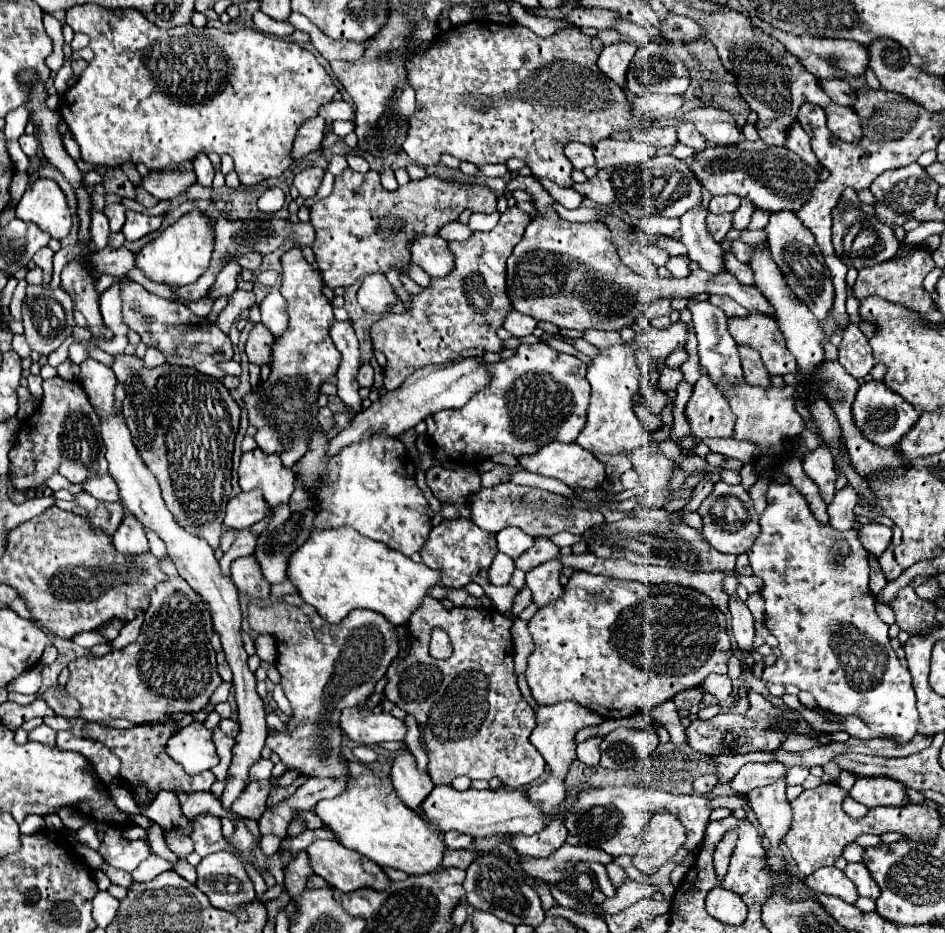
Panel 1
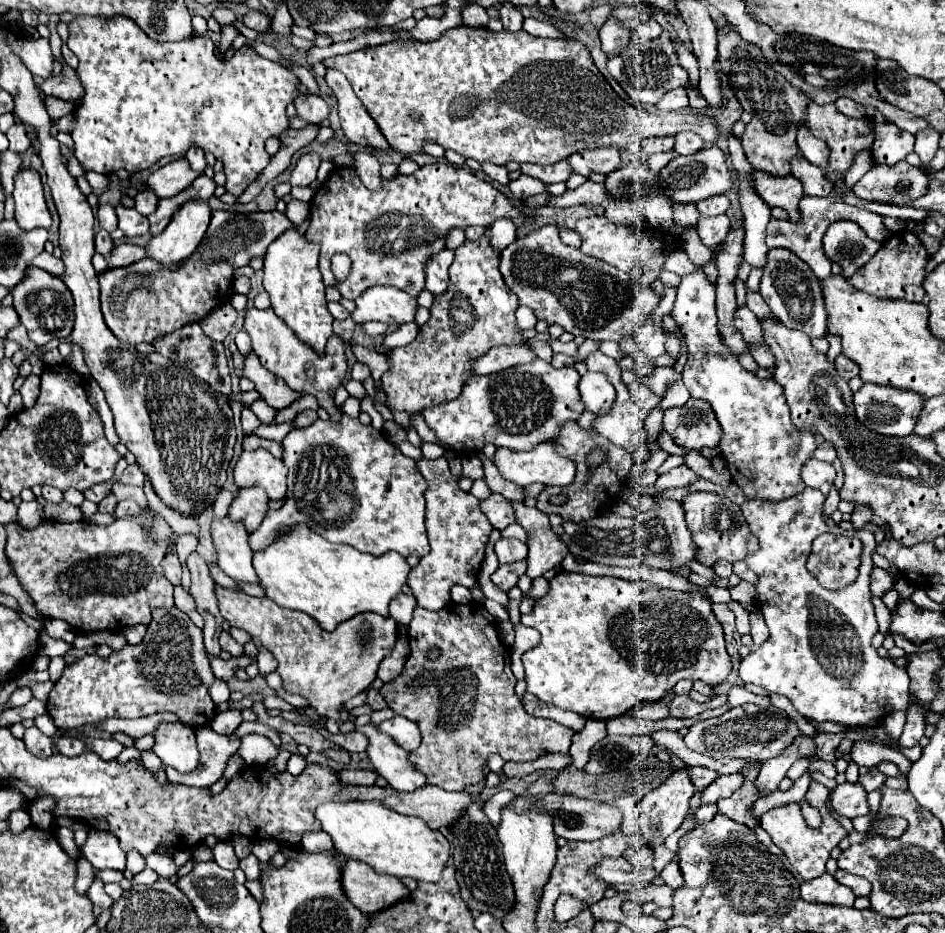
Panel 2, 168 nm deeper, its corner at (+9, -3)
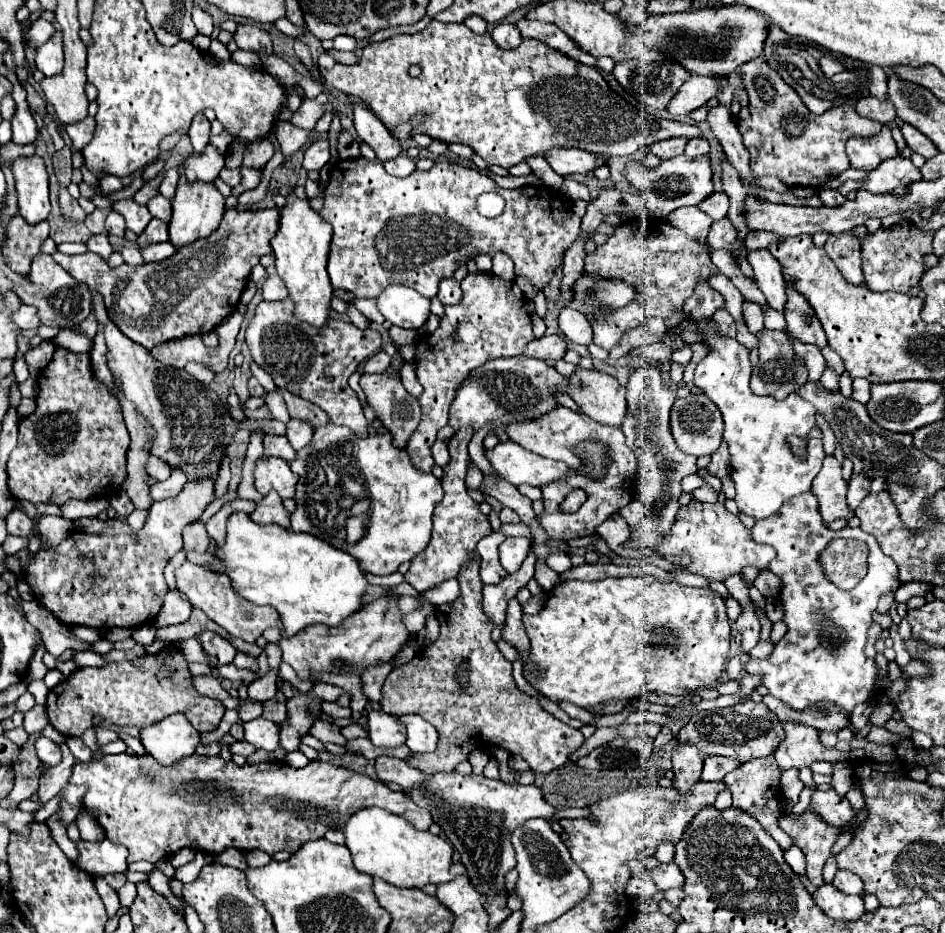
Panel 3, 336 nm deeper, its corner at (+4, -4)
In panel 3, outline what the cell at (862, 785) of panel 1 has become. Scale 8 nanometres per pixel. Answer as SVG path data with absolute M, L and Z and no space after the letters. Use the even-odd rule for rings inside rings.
M814 790L812 794L812 804L810 804L824 820L832 822L832 826L848 826L850 820L854 818L854 810L848 802L846 796L840 796L836 790L820 792Z

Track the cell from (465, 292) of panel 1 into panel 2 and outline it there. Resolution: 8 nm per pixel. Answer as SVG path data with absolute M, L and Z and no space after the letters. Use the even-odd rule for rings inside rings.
M489 231L481 239L465 241L459 249L455 249L455 261L449 267L449 275L451 281L447 293L435 297L435 303L431 307L431 319L419 329L419 335L409 345L393 349L393 353L389 353L391 369L383 375L383 389L389 397L387 407L393 413L395 423L403 429L411 429L411 415L459 397L463 385L471 377L471 365L491 347L517 345L525 341L515 321L515 311L519 303L517 297L507 289L503 277L499 277L499 255L489 245Z

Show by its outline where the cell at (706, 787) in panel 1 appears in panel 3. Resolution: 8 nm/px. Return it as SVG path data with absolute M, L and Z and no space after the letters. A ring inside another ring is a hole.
M708 756L704 760L704 770L702 770L702 780L712 782L712 780L722 780L728 772L732 772L736 766L740 766L738 760L734 758L724 758L724 756Z

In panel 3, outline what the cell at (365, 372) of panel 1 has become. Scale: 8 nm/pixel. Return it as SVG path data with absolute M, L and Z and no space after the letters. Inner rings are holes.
M380 350L380 352L376 352L376 354L366 362L364 372L366 372L366 374L382 374L388 366L390 366L390 356L388 356L384 350Z

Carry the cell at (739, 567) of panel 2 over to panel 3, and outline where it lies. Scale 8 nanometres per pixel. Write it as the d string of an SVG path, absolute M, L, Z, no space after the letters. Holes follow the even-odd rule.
M768 568L758 574L754 586L760 590L763 596L768 596L768 598L776 598L778 592L780 592L780 580L778 580L778 576Z

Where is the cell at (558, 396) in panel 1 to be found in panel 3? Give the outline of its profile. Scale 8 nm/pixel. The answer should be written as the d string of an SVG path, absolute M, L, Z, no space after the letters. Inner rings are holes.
M514 356L486 362L484 366L472 370L468 382L460 386L452 406L450 406L450 422L454 432L462 428L472 428L478 432L486 424L492 424L490 434L496 434L498 442L508 442L508 426L514 422L540 420L544 414L558 408L558 394L570 394L570 378L562 376L556 368L546 362Z

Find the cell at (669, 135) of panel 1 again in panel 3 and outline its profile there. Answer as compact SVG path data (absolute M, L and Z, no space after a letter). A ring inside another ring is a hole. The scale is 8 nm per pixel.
M670 138L670 140L664 140L664 142L652 144L652 152L660 160L666 160L666 158L672 158L672 156L682 154L684 152L684 146L686 146L686 138Z

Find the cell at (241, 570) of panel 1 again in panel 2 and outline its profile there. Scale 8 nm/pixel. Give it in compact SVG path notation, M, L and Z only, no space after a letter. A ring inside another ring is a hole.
M229 517L213 519L211 537L217 551L217 565L237 581L257 583L257 575L251 563L249 533L243 529L243 521L231 521Z

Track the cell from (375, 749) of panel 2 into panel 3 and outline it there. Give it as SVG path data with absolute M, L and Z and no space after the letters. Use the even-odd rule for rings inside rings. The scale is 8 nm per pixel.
M372 710L368 714L368 738L380 748L398 748L406 742L406 730L398 724L396 716Z

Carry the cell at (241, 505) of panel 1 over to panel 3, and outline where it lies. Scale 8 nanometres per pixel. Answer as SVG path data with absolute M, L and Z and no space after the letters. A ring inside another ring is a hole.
M272 490L272 492L268 492L268 494L256 504L256 510L250 514L250 518L252 518L256 524L278 524L278 526L288 528L288 518L290 518L290 514L284 510L282 498Z

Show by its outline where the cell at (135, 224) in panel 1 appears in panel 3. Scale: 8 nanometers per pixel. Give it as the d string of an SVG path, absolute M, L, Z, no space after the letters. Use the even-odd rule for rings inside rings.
M118 200L112 204L112 208L124 216L126 220L126 228L136 232L136 234L142 234L144 228L148 226L148 222L152 220L150 212L146 206L140 206L136 204L134 200Z

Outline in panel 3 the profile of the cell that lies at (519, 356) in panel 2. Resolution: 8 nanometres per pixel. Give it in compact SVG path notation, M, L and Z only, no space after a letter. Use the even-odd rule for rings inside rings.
M542 336L532 340L522 356L526 358L538 358L538 360L560 360L566 352L566 342L562 336Z

